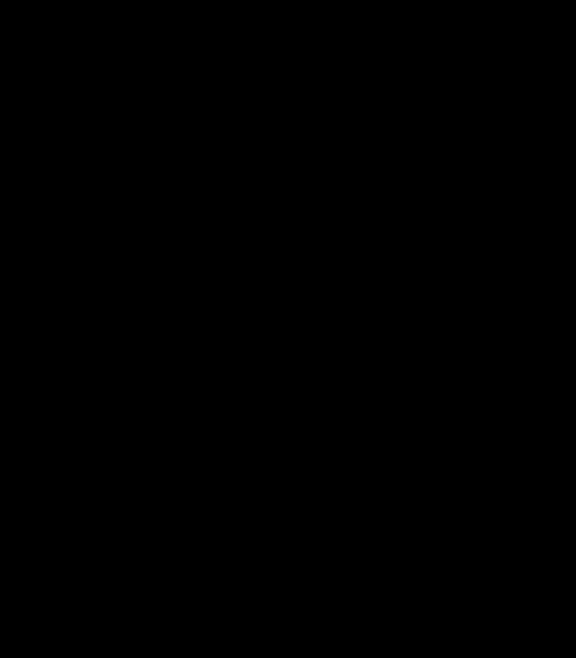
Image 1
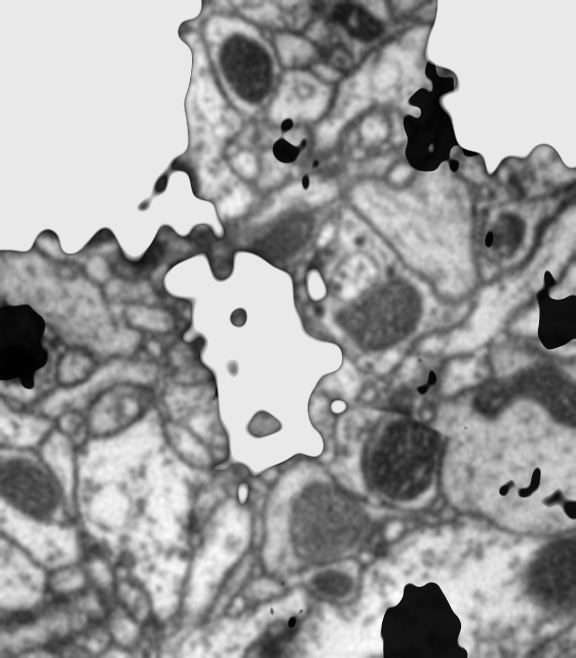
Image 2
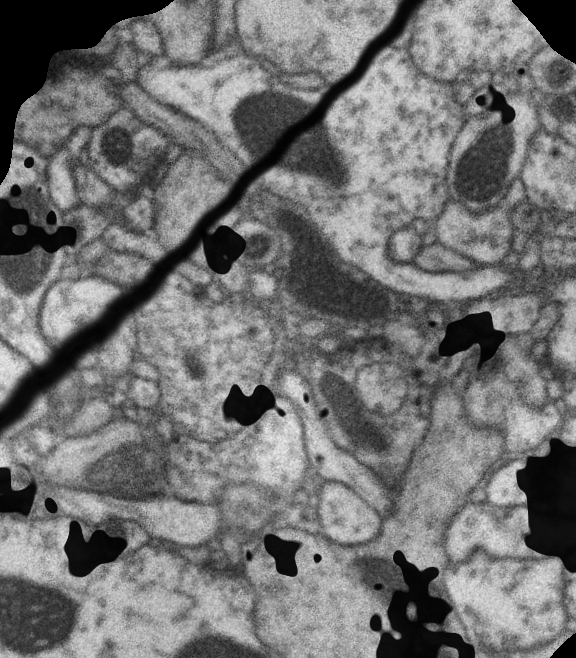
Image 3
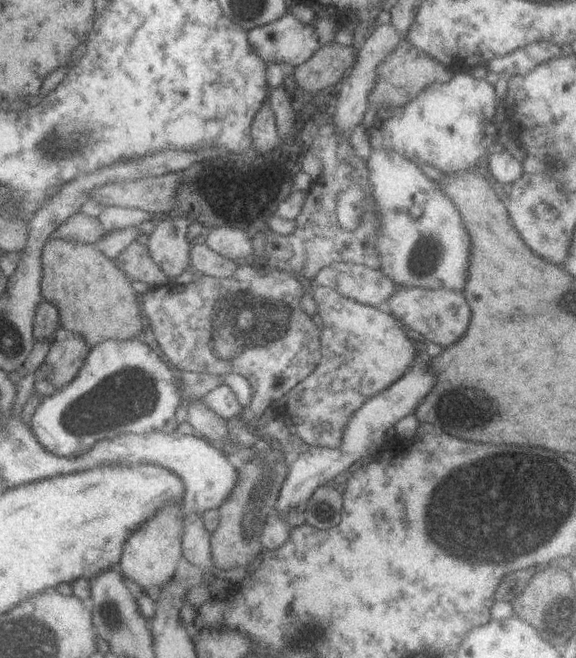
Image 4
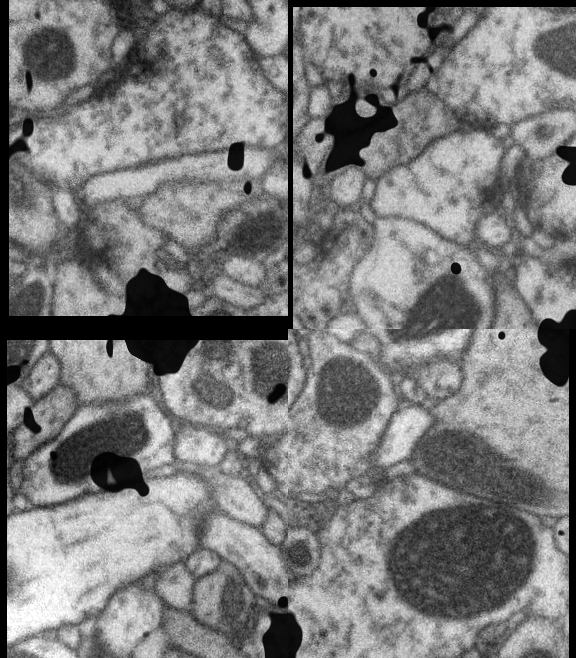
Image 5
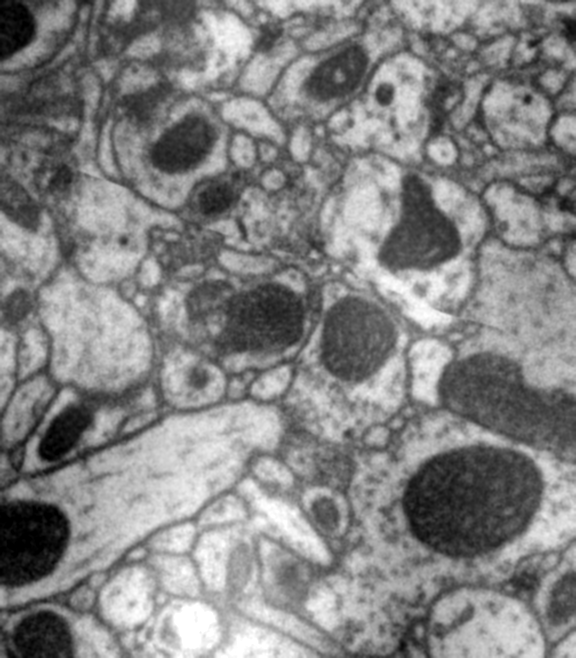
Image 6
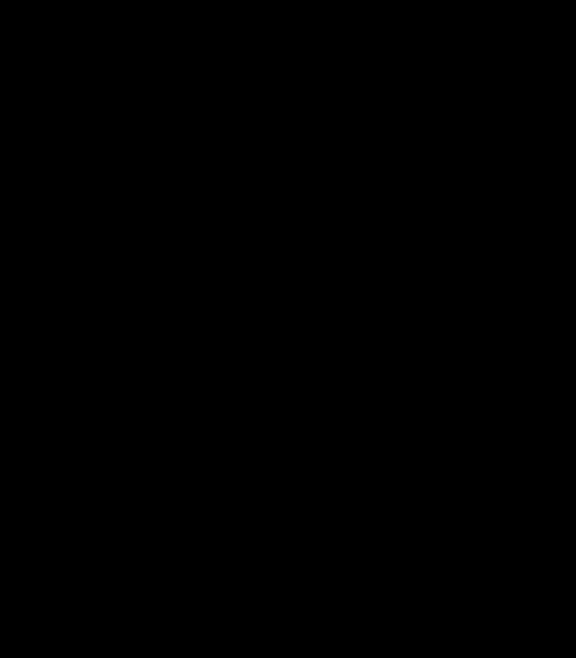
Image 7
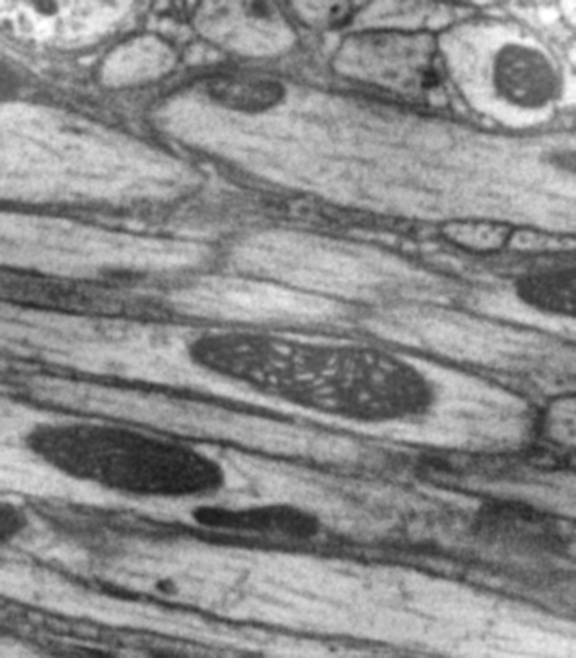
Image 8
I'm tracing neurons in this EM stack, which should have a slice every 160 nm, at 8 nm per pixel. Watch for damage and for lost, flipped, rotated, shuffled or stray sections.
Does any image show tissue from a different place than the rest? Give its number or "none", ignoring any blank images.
8

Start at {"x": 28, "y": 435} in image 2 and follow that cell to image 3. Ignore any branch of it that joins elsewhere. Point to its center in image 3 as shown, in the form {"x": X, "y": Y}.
{"x": 60, "y": 173}

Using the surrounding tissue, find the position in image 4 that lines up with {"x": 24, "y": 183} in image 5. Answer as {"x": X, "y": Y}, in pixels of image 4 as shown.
{"x": 11, "y": 172}

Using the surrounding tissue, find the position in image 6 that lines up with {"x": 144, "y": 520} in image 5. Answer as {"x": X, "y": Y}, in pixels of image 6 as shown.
{"x": 147, "y": 471}

